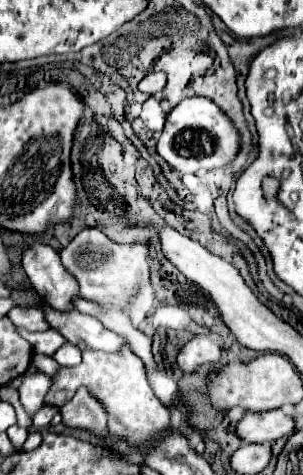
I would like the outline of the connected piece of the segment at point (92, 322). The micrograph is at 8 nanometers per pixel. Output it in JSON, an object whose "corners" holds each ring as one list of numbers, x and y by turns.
{"corners":[[49,306,43,310,51,328,59,330,75,346,79,340,85,340,89,348,103,352,119,352,123,346,127,346,127,338,123,334,107,330,93,316,81,314,77,310,73,314,57,314,57,310,49,310]]}

